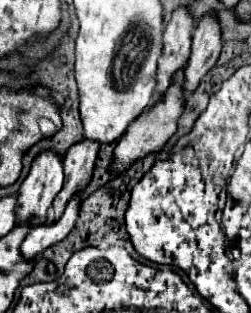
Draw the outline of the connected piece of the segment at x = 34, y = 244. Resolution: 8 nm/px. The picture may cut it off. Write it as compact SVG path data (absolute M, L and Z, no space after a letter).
M80 196L70 200L70 204L66 206L66 210L58 222L54 222L54 224L46 222L46 224L30 230L30 234L22 242L22 254L26 254L28 260L30 260L30 256L34 256L34 260L36 260L38 254L42 254L46 248L58 244L60 240L64 240L70 234L70 230L74 228L74 222L78 218L78 210L80 210L78 200L80 200Z

